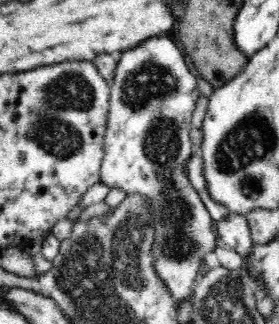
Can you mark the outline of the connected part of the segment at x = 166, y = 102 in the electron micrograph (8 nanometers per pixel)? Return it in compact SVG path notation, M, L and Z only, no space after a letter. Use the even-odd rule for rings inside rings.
M167 35L149 37L137 47L121 51L117 59L119 63L115 67L115 75L111 83L111 109L109 109L109 121L107 121L107 133L105 133L105 159L101 165L101 183L107 185L109 189L123 189L125 195L133 191L141 195L149 195L151 201L155 201L157 205L155 209L161 207L159 217L155 217L159 221L159 227L157 227L159 247L153 251L153 255L157 261L159 277L163 277L163 281L171 289L171 295L179 303L187 297L193 297L195 277L199 273L203 257L213 253L219 245L219 235L213 231L211 213L207 211L195 187L191 187L189 179L181 171L183 163L195 149L191 141L191 129L193 129L191 117L197 107L197 101L201 99L201 93L197 89L199 77L191 75L181 49Z

